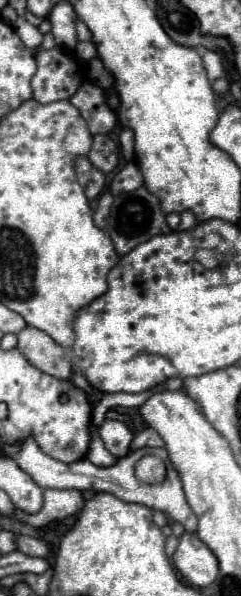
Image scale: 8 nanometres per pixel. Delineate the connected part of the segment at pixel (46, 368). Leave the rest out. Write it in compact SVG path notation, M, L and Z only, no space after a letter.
M27 327L17 337L19 337L17 349L21 349L21 353L25 353L25 359L33 367L37 367L43 373L49 373L57 379L71 381L71 365L65 359L63 347L57 345L45 331Z

